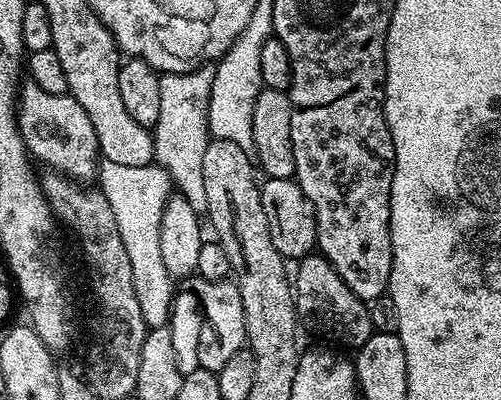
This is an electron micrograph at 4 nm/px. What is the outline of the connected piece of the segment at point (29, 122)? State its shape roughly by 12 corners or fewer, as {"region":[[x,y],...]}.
{"region":[[33,80],[16,94],[26,149],[83,184],[97,175],[96,128],[70,93]]}

